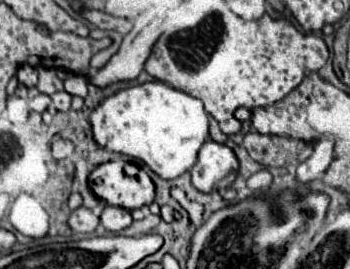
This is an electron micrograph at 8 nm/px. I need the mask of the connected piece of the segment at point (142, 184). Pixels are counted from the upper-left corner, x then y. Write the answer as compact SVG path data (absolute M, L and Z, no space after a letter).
M107 161L91 175L91 191L107 205L123 209L139 209L149 205L155 195L155 185L145 171L125 175L123 161Z

